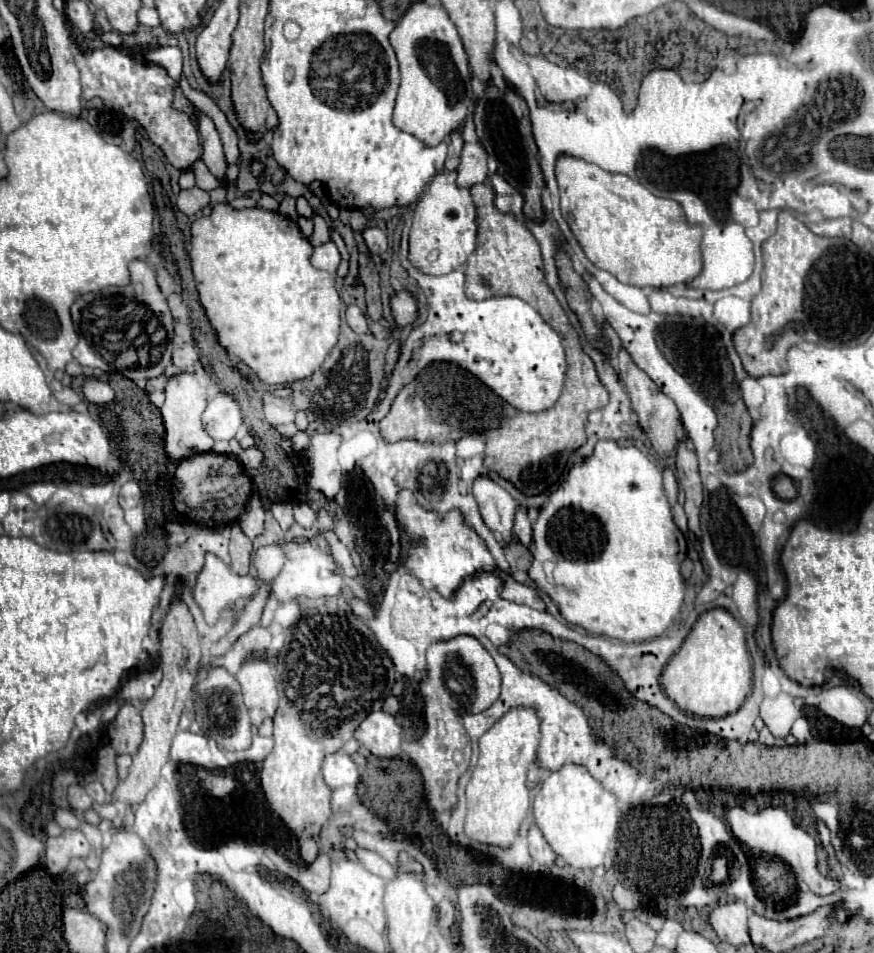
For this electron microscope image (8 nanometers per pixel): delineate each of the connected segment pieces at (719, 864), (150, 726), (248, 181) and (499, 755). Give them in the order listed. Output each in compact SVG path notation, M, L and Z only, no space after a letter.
M717 857L711 873L711 883L723 883L729 877L729 863L725 857Z
M173 599L171 609L165 615L163 625L161 625L163 681L161 681L159 689L155 691L155 695L145 703L145 707L141 711L143 723L145 723L145 737L143 737L143 743L141 743L137 755L133 757L133 765L129 767L127 779L123 779L115 787L115 791L109 799L111 803L121 801L121 803L135 807L145 799L145 795L151 791L151 787L155 787L155 783L159 781L161 769L169 761L169 747L177 733L177 723L179 723L179 715L185 705L185 699L189 697L189 693L195 685L199 665L201 665L201 637L197 633L195 621L193 621L187 605L181 599Z
M243 169L243 171L239 171L239 177L237 177L237 187L239 187L243 193L255 191L255 189L259 189L259 179L257 179L251 171Z
M511 709L479 739L479 761L467 783L469 813L465 817L465 835L469 839L503 849L511 847L531 807L525 781L527 769L535 761L537 747L539 719L533 709Z

